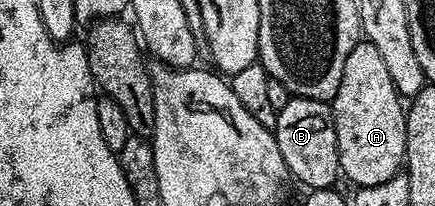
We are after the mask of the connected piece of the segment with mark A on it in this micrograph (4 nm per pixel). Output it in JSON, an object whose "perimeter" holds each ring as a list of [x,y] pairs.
{"perimeter":[[[359,41],[355,49],[347,53],[343,77],[331,106],[341,175],[349,178],[357,187],[383,185],[383,181],[398,175],[405,161],[407,111],[402,96],[397,94],[391,81],[391,73],[387,73],[383,57],[373,43]]]}

